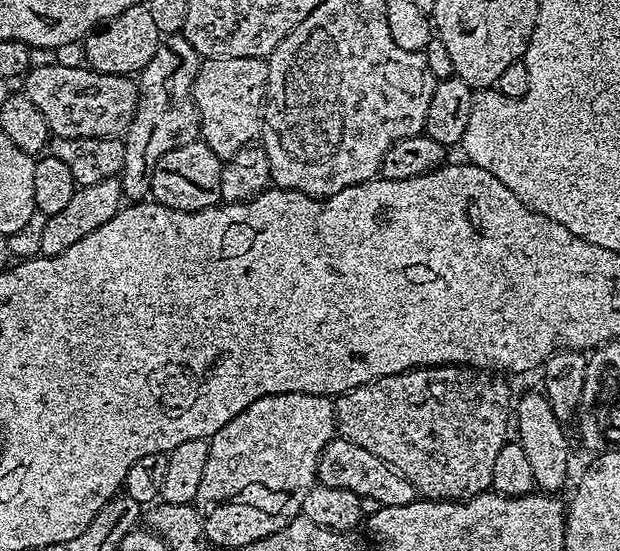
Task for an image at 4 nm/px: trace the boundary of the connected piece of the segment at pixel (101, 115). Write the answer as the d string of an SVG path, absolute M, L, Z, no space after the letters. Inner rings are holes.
M48 62L45 66L33 65L22 79L22 92L32 101L38 112L46 116L49 131L58 138L114 138L123 135L132 122L140 99L140 88L135 77L127 74L99 74L87 65L63 66L60 62Z

